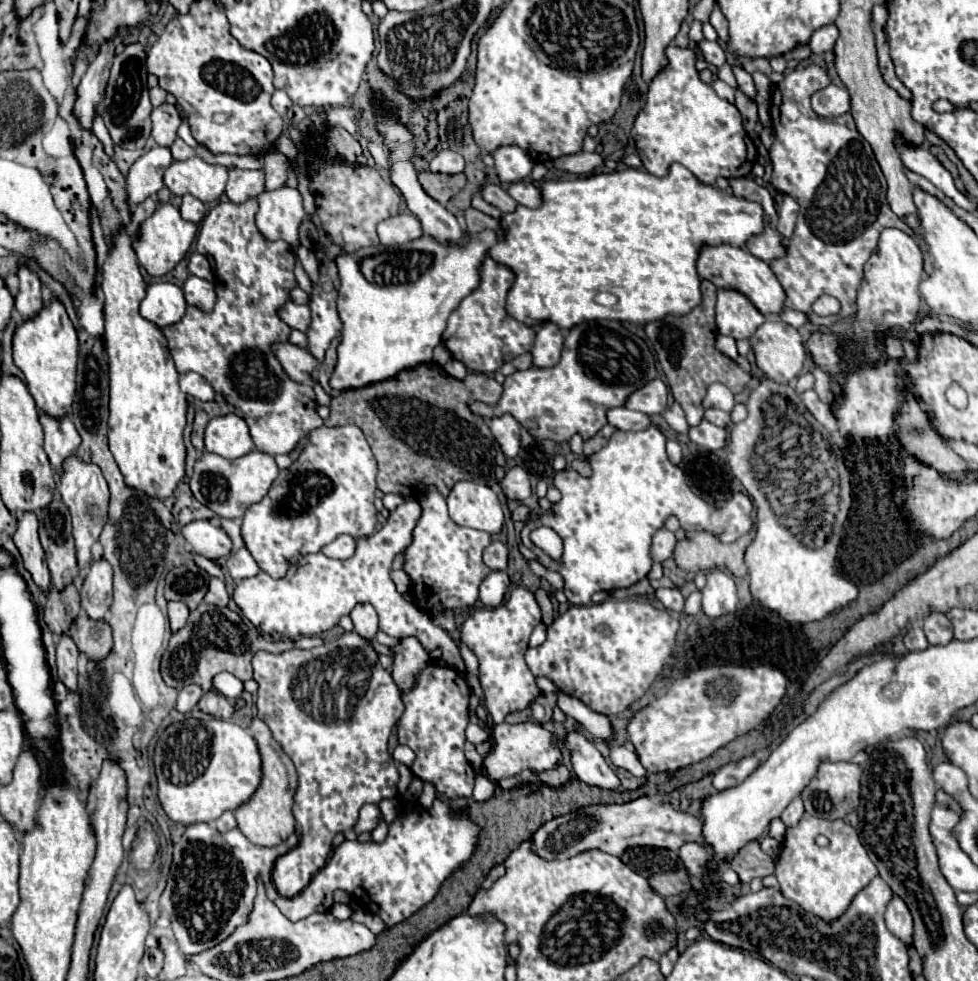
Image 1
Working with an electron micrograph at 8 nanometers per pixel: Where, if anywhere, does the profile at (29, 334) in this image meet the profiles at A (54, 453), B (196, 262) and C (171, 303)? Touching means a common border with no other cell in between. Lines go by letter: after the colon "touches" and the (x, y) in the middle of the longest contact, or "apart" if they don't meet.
A: touches (52, 417)
B: apart
C: apart

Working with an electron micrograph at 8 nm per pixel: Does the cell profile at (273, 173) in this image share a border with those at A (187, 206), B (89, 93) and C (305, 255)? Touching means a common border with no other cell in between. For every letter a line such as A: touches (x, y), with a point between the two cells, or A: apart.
A: apart
B: apart
C: apart

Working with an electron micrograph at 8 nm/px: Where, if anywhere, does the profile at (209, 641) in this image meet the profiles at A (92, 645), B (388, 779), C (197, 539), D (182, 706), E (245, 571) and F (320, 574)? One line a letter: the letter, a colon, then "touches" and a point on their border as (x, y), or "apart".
A: apart
B: touches (267, 651)
C: apart
D: touches (194, 684)
E: apart
F: touches (267, 636)

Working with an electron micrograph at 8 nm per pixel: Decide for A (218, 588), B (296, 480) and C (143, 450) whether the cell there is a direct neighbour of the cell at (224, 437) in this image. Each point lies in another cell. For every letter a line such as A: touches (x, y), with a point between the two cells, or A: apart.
A: apart
B: apart
C: apart

